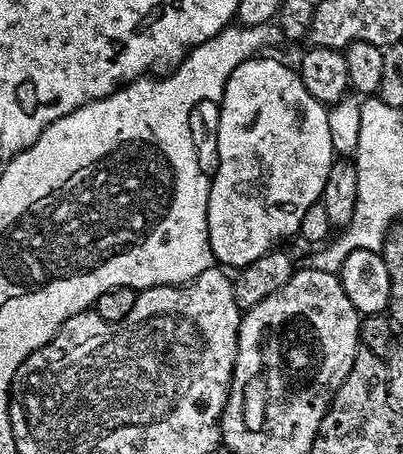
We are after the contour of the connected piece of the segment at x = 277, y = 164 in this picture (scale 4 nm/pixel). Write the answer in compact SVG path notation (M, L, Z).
M254 57L243 61L225 86L225 92L221 98L221 112L219 113L219 165L217 171L211 177L209 185L209 200L207 201L207 233L209 234L209 244L213 250L213 258L218 264L226 268L240 269L246 267L251 261L263 257L267 252L274 250L278 246L280 239L285 239L288 235L296 236L300 229L300 222L303 215L313 203L318 202L323 193L323 185L327 185L327 173L331 173L331 165L335 158L335 152L331 145L331 129L327 125L329 116L326 104L319 102L311 93L307 93L307 85L303 85L300 74L293 71L285 63L280 63L277 59L261 59L265 57Z

